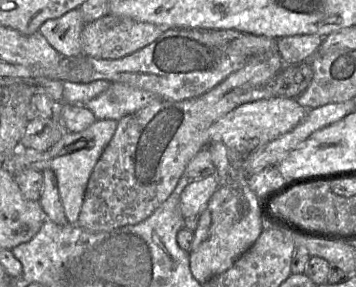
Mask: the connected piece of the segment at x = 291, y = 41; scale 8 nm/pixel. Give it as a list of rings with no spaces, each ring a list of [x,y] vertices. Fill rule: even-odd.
[[[295,35],[277,38],[277,50],[285,64],[308,61],[323,42],[318,35]]]

